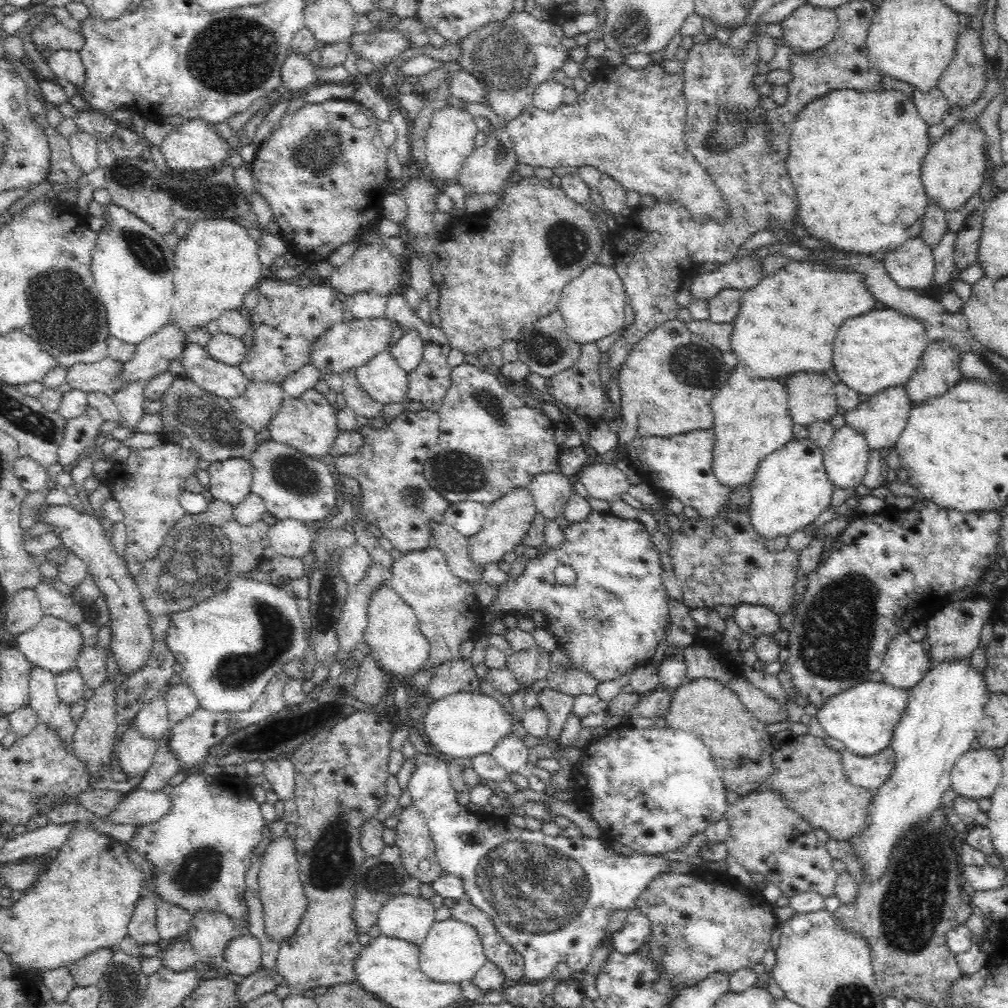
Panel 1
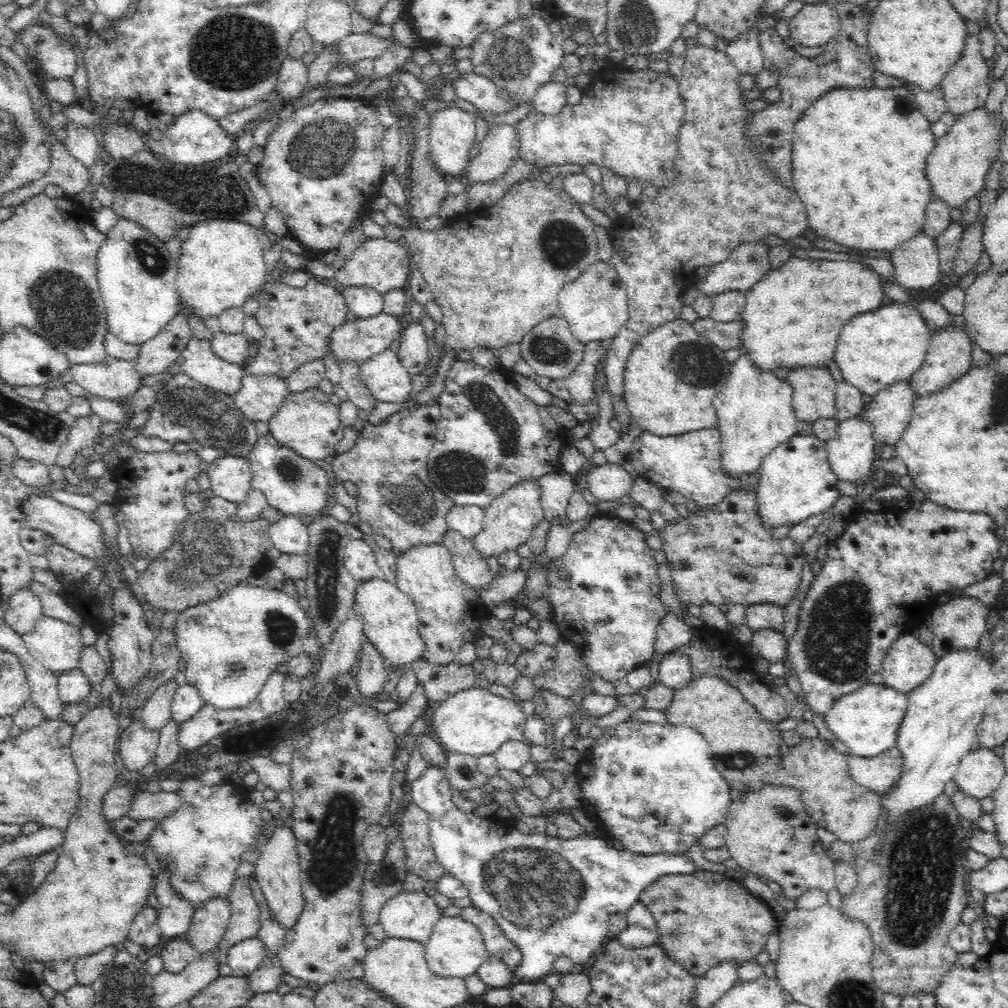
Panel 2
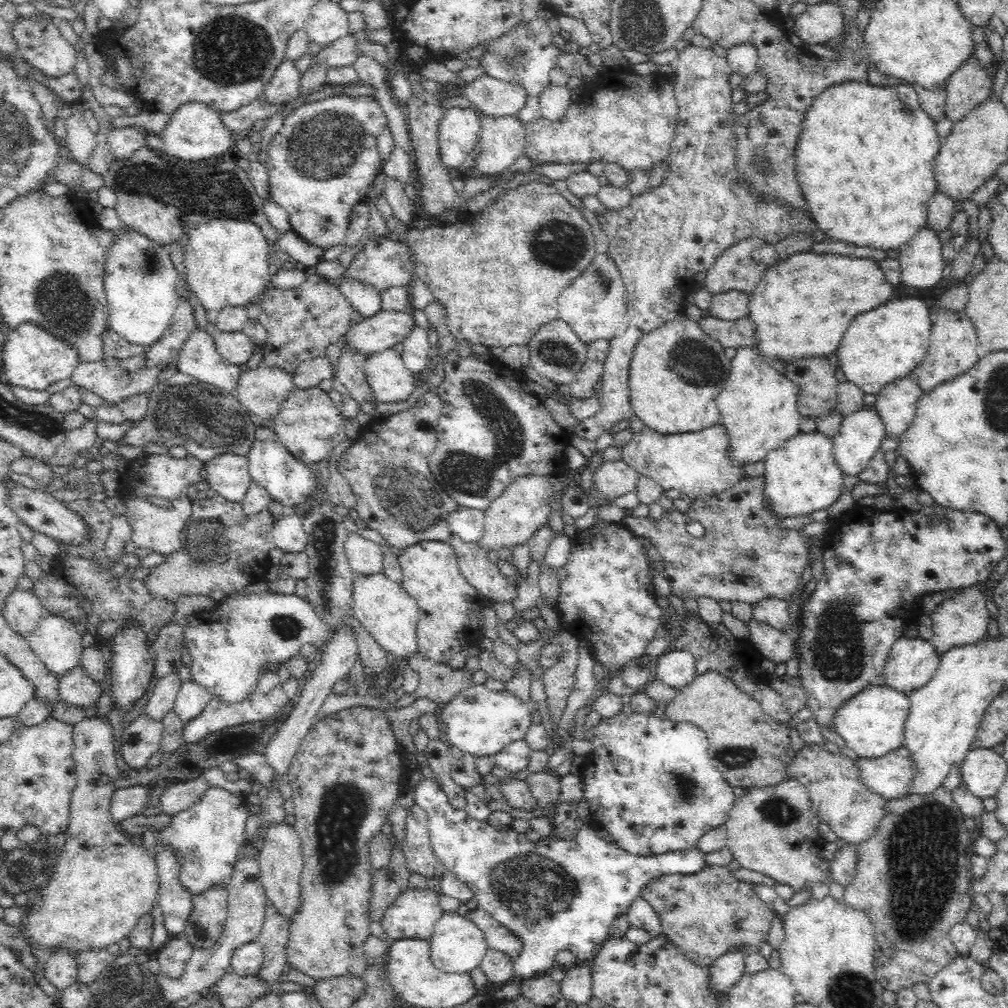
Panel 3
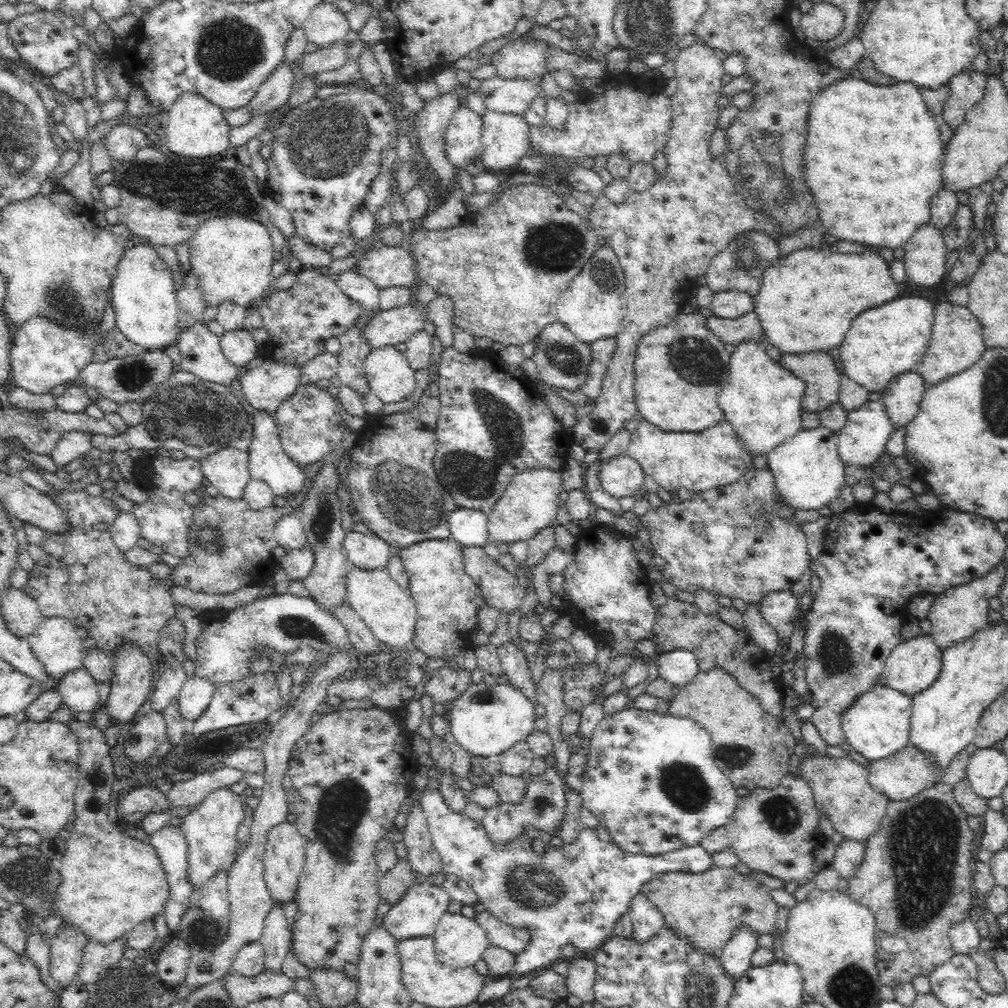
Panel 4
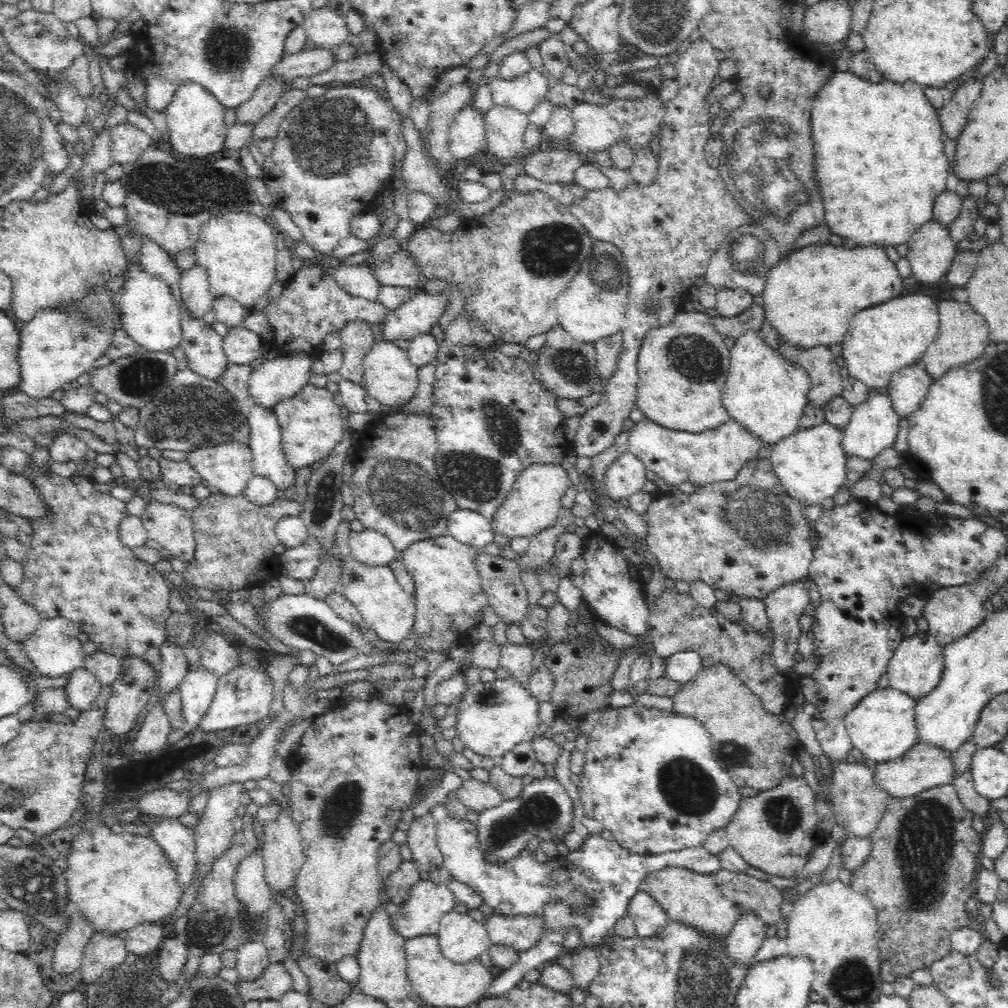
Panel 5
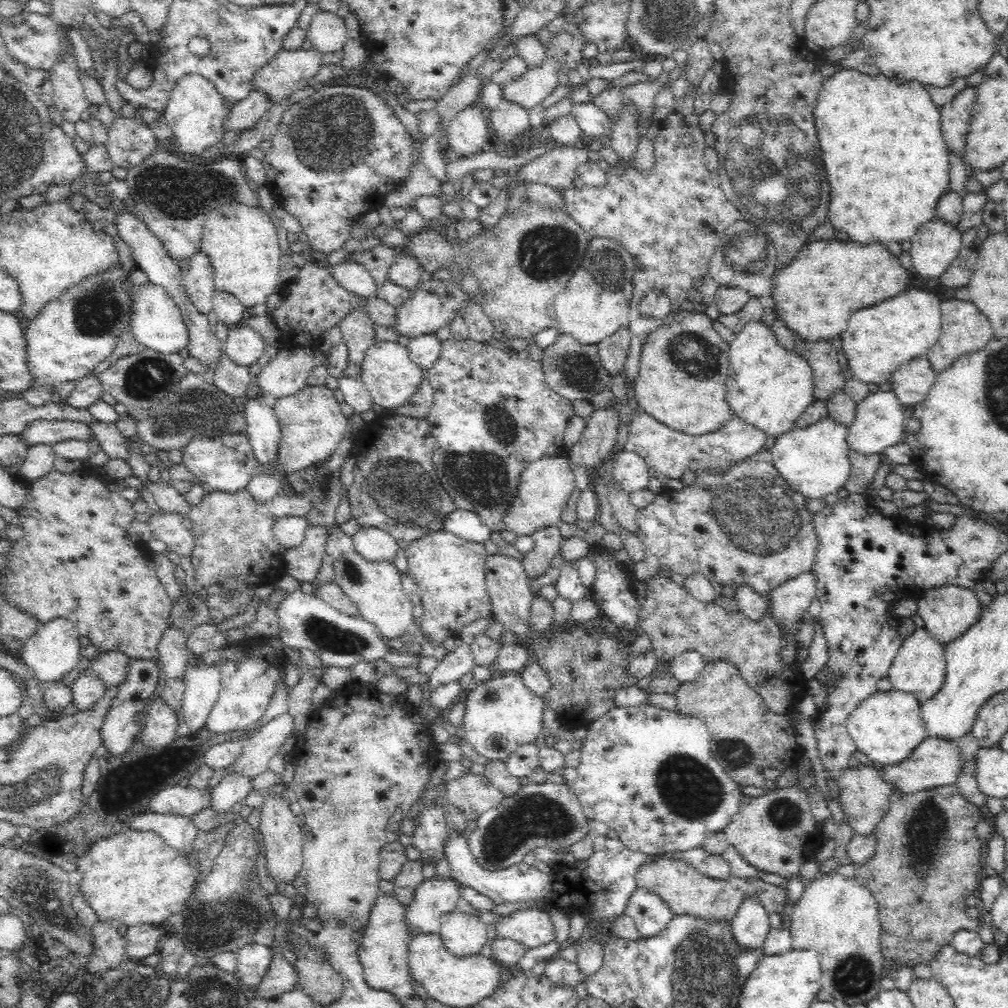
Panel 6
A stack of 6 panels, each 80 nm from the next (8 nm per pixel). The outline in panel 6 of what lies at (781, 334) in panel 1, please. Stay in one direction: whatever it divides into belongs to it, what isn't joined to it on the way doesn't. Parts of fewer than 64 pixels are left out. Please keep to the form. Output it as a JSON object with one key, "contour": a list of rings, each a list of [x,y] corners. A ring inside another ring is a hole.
{"contour":[[[835,238],[810,240],[788,266],[776,270],[776,286],[772,290],[772,298],[776,304],[774,312],[781,314],[788,327],[809,342],[826,338],[829,341],[836,340],[846,330],[846,322],[856,310],[878,305],[883,300],[898,296],[906,290],[910,278],[913,278],[913,273],[904,270],[898,256],[894,256],[882,242],[856,244],[852,240],[840,242]]]}

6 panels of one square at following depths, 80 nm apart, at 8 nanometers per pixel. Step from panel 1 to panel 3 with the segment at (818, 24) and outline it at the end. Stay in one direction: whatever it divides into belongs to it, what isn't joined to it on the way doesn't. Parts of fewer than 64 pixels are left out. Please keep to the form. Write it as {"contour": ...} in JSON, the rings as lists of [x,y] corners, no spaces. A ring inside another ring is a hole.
{"contour":[[[819,2],[809,5],[806,12],[794,18],[792,32],[798,34],[806,44],[822,44],[840,35],[843,16],[832,3]]]}

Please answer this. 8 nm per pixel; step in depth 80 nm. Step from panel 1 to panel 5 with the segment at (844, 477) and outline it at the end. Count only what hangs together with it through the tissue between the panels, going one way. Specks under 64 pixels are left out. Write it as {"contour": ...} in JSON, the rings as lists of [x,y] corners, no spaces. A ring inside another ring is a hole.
{"contour":[[[870,395],[864,402],[853,406],[852,416],[847,426],[842,428],[842,447],[848,456],[860,456],[864,459],[873,459],[881,450],[894,446],[898,428],[900,428],[900,415],[894,409],[890,395]]]}

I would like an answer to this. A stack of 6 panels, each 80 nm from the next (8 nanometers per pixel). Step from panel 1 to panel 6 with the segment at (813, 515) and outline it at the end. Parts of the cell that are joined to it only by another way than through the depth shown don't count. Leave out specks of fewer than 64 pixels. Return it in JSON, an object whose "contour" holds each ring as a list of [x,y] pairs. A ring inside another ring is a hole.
{"contour":[[[830,416],[818,420],[815,424],[806,428],[794,427],[793,430],[784,432],[775,438],[775,444],[769,449],[773,463],[778,472],[796,489],[804,498],[822,499],[828,494],[836,494],[844,487],[850,476],[850,447],[847,442],[849,428],[842,422],[836,421]]]}

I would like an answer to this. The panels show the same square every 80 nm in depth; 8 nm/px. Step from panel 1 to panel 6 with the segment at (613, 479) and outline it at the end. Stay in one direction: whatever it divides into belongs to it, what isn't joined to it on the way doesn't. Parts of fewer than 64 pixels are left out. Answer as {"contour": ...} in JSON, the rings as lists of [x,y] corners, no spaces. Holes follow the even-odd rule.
{"contour":[[[626,450],[617,454],[612,469],[618,485],[629,493],[647,489],[653,473],[638,453]]]}

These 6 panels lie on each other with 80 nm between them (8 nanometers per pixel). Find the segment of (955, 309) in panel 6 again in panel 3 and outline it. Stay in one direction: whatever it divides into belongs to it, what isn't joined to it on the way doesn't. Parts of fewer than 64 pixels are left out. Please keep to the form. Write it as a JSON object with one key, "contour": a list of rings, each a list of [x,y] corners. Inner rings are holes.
{"contour":[[[940,307],[935,314],[935,324],[932,326],[930,344],[925,358],[912,373],[920,383],[922,392],[932,390],[935,386],[965,374],[976,366],[980,360],[978,344],[977,330],[965,311],[956,312]]]}

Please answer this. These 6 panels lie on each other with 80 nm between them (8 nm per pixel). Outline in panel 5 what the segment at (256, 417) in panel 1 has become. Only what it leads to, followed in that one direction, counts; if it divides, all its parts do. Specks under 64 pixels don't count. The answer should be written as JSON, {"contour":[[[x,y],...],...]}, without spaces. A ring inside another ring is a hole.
{"contour":[[[292,352],[292,354],[282,353],[273,360],[263,360],[261,365],[250,376],[248,394],[254,399],[254,403],[260,403],[272,408],[284,399],[292,398],[302,390],[304,386],[310,384],[312,368],[315,359],[304,352]]]}

